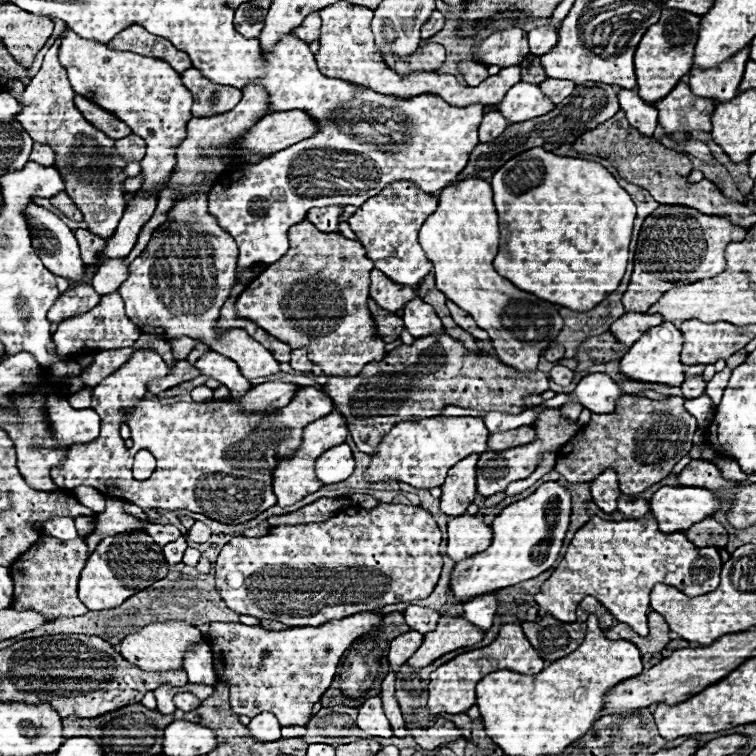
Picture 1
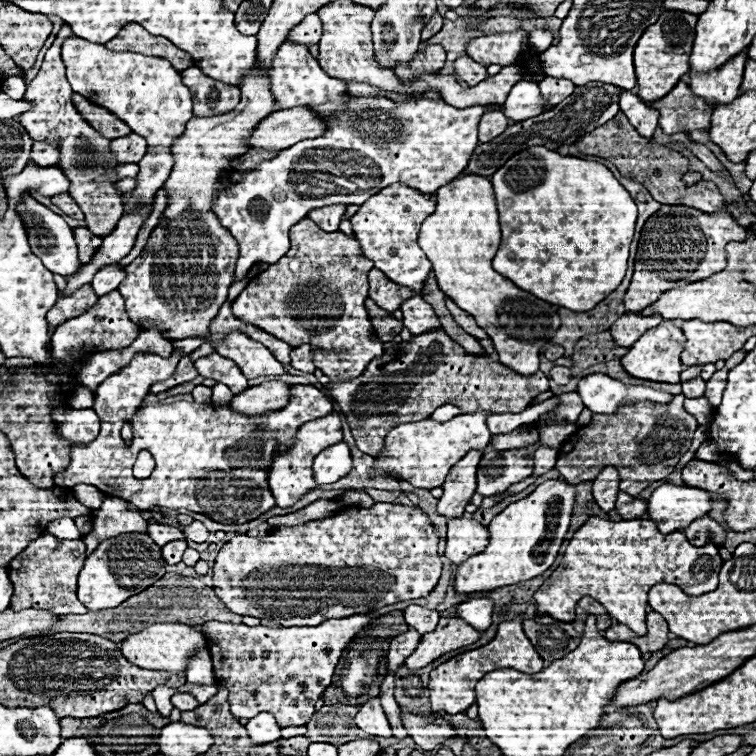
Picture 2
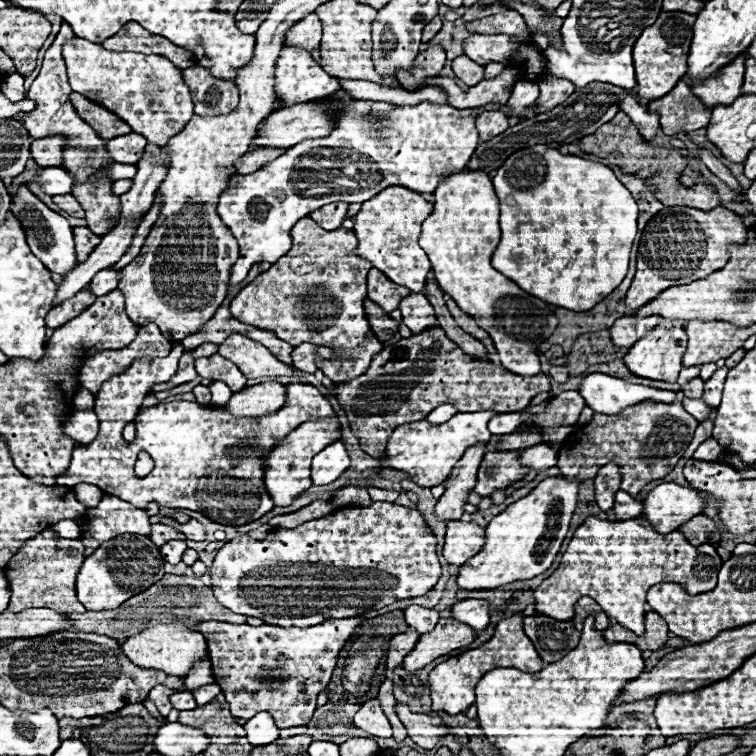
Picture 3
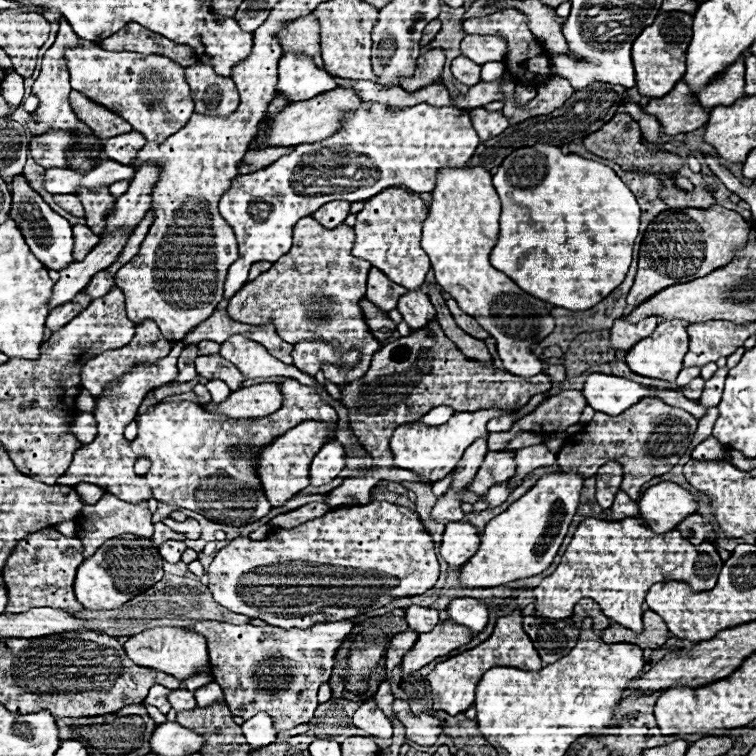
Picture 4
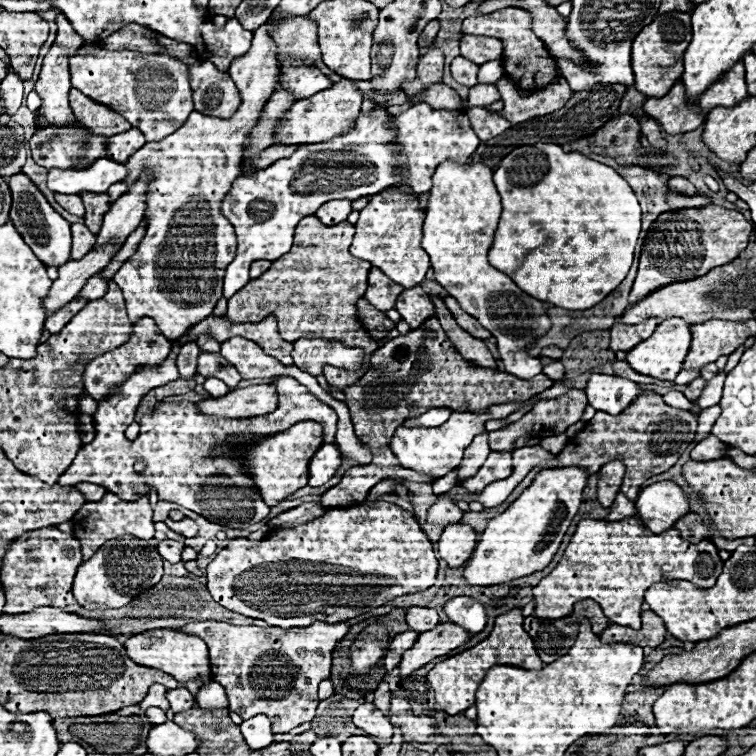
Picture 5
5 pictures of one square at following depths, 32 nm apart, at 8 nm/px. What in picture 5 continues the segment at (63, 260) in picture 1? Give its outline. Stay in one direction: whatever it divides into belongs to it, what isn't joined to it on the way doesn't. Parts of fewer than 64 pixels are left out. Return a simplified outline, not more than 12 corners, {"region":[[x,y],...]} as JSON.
{"region":[[8,180],[10,220],[46,266],[70,262],[72,234],[28,180]]}

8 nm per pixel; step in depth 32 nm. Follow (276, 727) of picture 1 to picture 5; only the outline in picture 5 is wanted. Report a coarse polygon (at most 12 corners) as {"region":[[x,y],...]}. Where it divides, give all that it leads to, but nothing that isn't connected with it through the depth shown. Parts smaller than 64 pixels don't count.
{"region":[[256,714],[240,724],[252,750],[274,742],[268,716]]}

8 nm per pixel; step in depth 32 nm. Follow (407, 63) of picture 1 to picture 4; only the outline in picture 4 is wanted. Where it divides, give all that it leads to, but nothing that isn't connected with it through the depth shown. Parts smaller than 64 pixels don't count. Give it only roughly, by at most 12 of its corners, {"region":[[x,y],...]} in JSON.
{"region":[[428,48],[416,60],[412,78],[400,78],[406,92],[416,92],[440,78],[442,48]]}

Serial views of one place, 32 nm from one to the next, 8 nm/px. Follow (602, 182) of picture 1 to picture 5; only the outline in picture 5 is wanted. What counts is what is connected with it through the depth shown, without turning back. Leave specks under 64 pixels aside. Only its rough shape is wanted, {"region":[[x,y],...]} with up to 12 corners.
{"region":[[556,144],[494,172],[488,260],[588,310],[626,278],[640,206]]}

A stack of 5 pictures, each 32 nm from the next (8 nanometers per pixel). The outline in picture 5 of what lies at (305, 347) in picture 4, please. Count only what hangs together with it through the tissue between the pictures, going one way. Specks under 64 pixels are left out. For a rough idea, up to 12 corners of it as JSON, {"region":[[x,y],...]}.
{"region":[[300,338],[294,366],[318,376],[326,364],[356,370],[360,348],[324,338]]}

